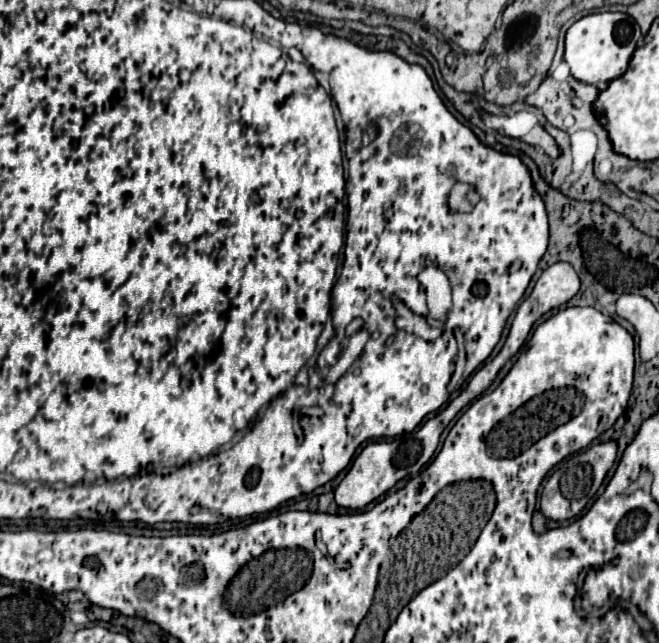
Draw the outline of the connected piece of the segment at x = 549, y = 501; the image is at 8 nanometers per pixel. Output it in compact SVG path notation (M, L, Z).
M616 440L600 442L600 444L590 446L584 452L574 454L564 466L560 466L556 472L552 472L552 476L544 484L544 490L540 496L542 514L550 520L556 520L556 522L564 522L564 520L578 516L588 506L588 502L596 496L596 492L602 486L608 470L614 466L616 452L618 452Z

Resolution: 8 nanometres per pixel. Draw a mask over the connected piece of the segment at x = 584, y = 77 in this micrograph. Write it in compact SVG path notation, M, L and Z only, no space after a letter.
M596 12L574 22L566 32L564 60L576 80L584 84L612 82L628 70L634 50L642 44L642 34L634 18L622 12Z

